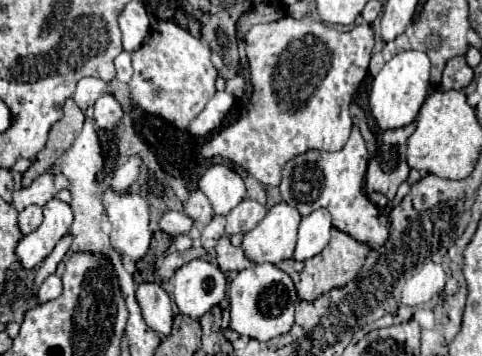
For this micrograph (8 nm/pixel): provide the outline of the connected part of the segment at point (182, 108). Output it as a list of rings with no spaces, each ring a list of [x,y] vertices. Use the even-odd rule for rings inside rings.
[[[160,21],[132,55],[134,75],[130,85],[132,99],[144,111],[170,121],[178,129],[188,129],[192,119],[206,107],[216,93],[218,71],[210,61],[210,49],[174,21]]]

